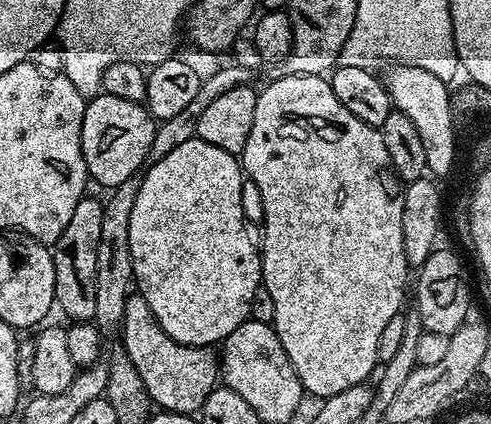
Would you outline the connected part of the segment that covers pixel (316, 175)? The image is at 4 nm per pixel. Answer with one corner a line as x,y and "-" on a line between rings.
289,75
282,77
276,81
267,81
264,84
264,89
261,88
257,93
257,111
253,111
253,127
249,127
249,139
243,148
241,157
241,164
243,166
244,174
255,184
255,189
259,192
259,201
263,204
263,241
261,237
261,256
263,258
263,280
261,282
262,288
269,291
269,295
273,298
277,315
273,322
275,327
275,334
277,339
281,339
281,347
285,347
285,355
289,355
289,363
293,363
293,371
297,371
297,379
301,379
303,384
304,394
310,395
311,393
316,399
324,397
332,397
337,395
337,391
349,391
349,387
354,385
362,385
371,376
376,364
380,362
377,355
377,342
381,336
381,330
389,324
389,319
400,316
403,305
403,296
408,296
409,293
409,277
407,281
407,272
409,266
405,259
405,239
401,239
401,211
403,210
403,191
404,186
401,184
398,175
395,174
395,168
391,166
389,159
389,151
385,151
385,139
382,132
376,126
369,123
361,123
361,119
357,119
357,115
352,115
350,111
345,111
345,107
341,107
341,99
337,99
337,95
333,95
333,87
330,80
326,76
314,77
313,75

